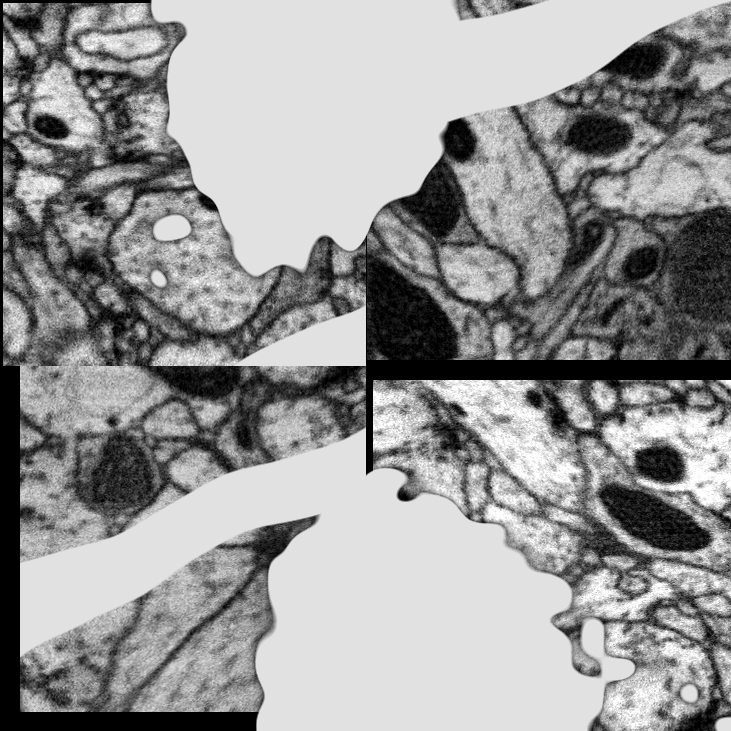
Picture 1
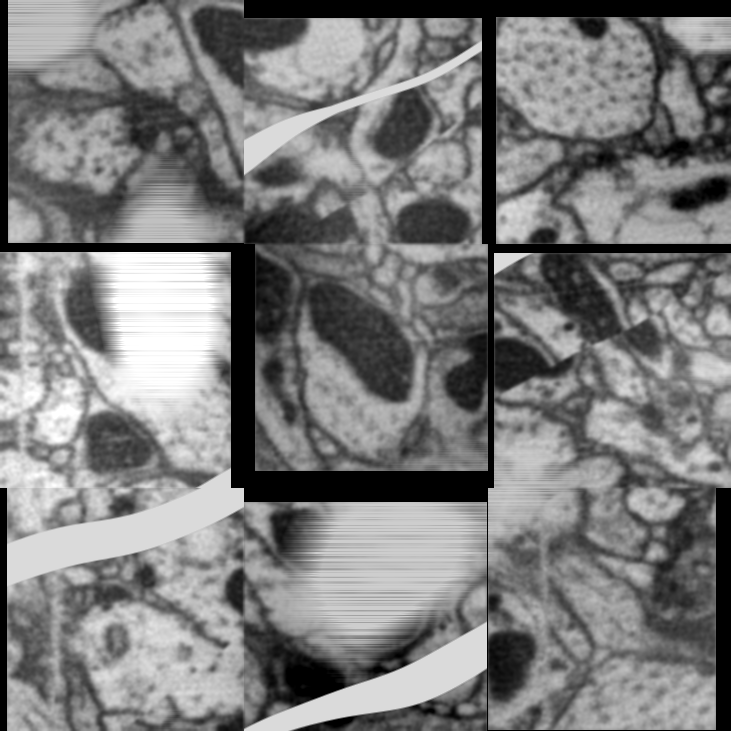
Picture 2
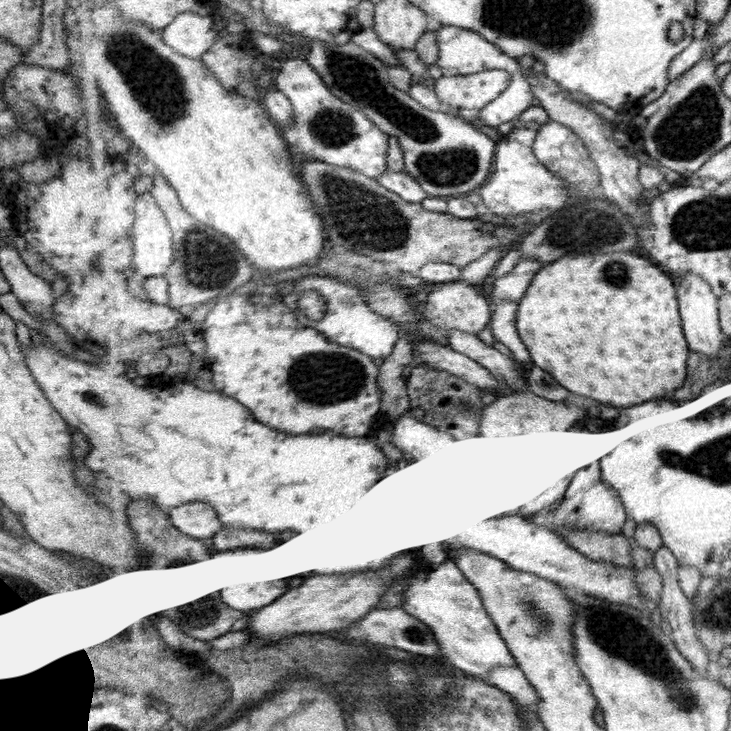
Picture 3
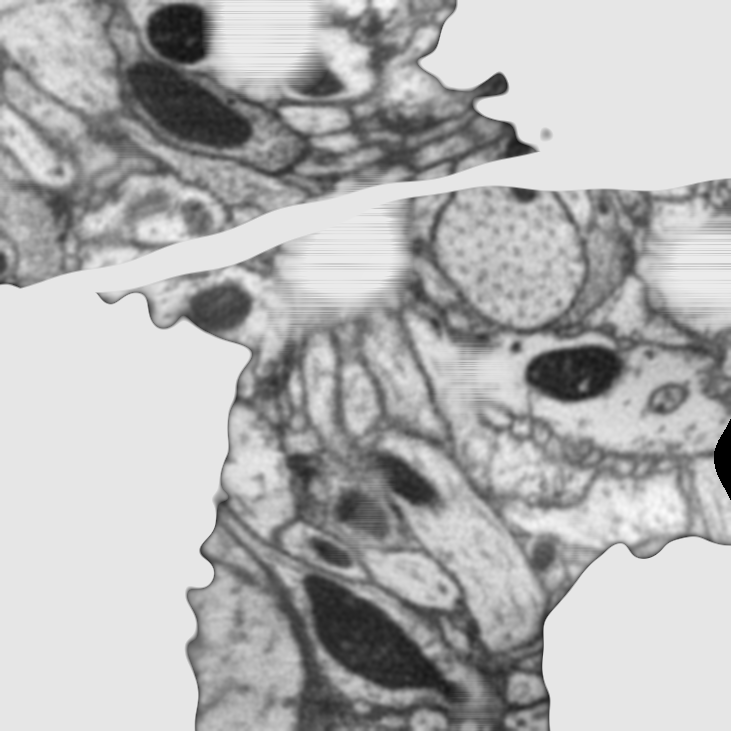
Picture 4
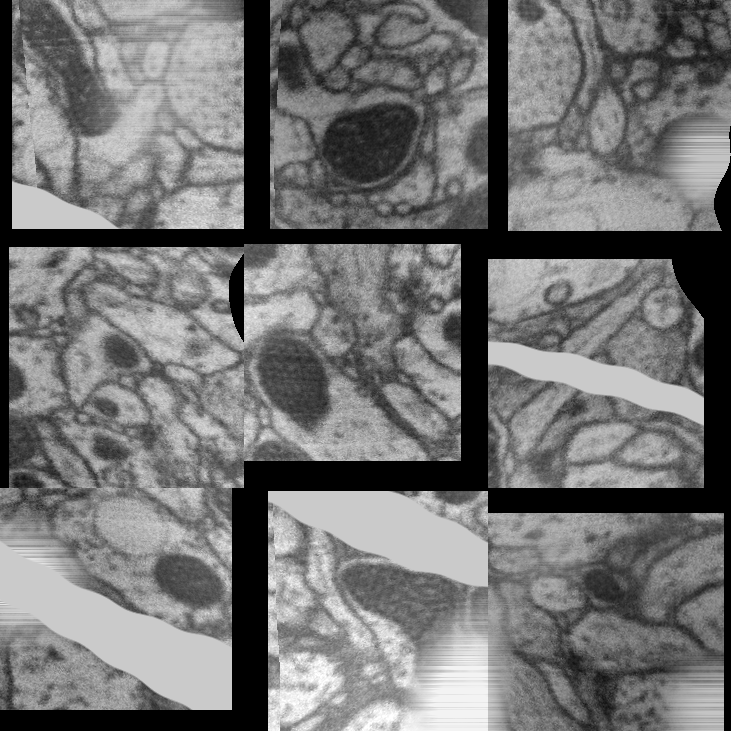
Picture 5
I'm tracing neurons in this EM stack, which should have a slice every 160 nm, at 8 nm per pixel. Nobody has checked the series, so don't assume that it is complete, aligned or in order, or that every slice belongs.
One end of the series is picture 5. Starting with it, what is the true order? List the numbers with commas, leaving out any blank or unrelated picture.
5, 2, 3, 4, 1

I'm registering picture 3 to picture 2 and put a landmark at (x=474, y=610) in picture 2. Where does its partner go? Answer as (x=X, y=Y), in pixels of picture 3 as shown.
(x=536, y=154)

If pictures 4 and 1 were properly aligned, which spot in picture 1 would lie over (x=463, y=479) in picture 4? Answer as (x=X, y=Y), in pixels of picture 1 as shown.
(x=526, y=155)

